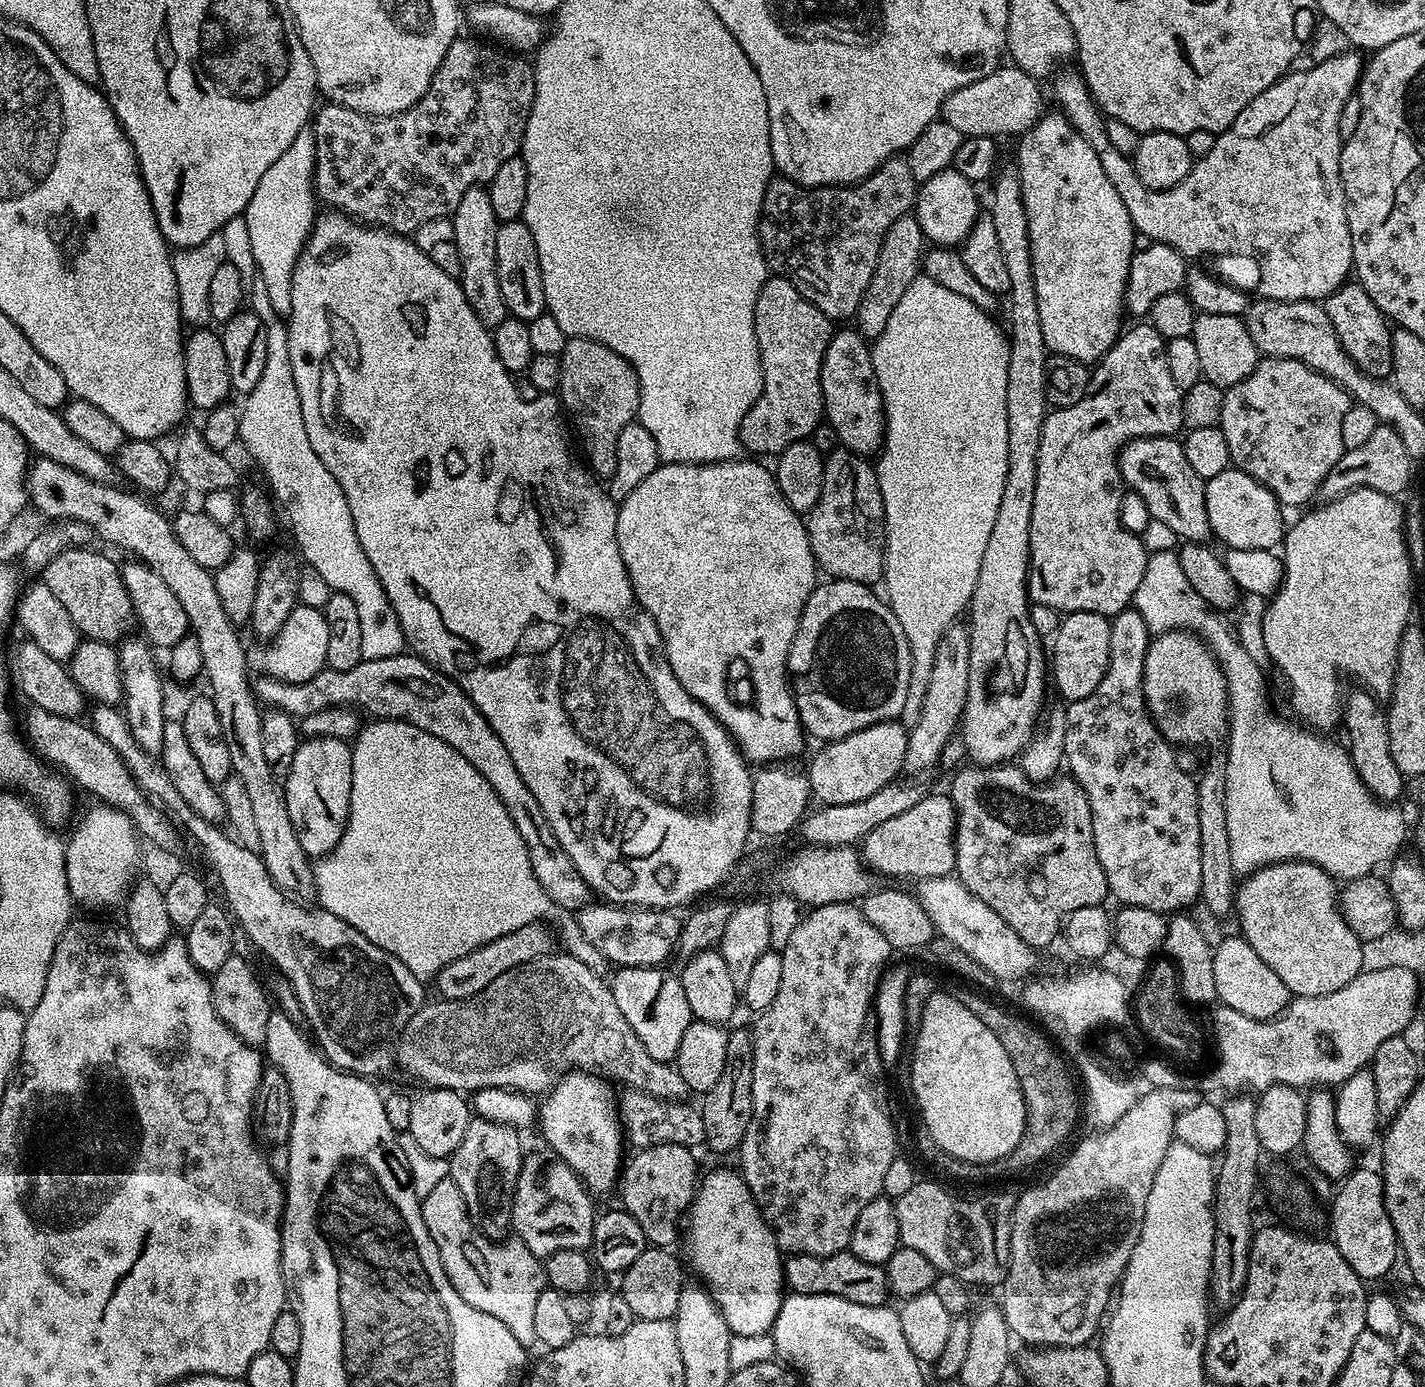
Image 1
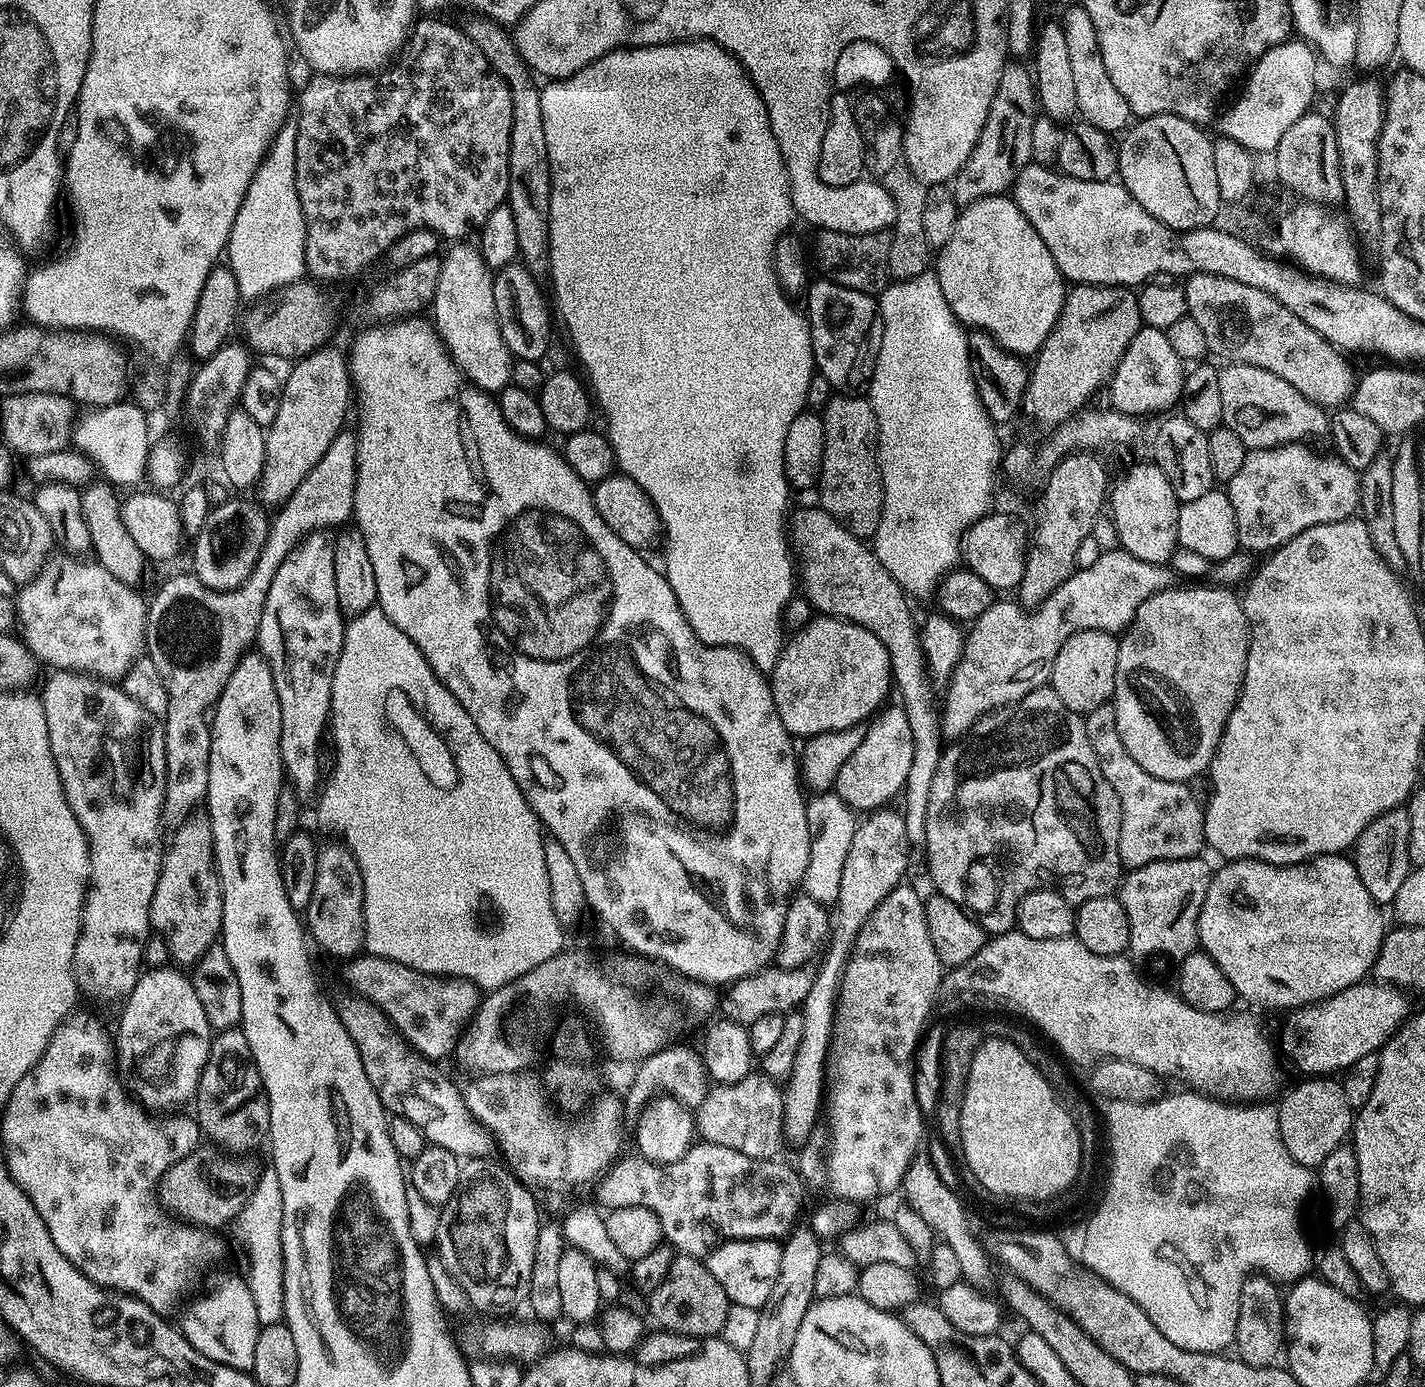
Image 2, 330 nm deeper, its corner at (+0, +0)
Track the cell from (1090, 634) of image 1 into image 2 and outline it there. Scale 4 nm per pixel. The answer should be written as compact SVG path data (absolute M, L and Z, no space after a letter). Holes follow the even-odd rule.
M1082 630L1066 638L1066 642L1062 642L1062 650L1058 650L1058 658L1054 658L1050 681L1054 694L1058 694L1072 712L1081 714L1109 703L1116 694L1119 649L1119 639L1113 633L1102 630Z

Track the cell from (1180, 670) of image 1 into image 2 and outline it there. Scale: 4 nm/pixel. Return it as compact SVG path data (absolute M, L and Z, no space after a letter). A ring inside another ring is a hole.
M1173 586L1154 594L1146 600L1138 610L1138 614L1131 624L1124 629L1119 637L1120 649L1118 650L1118 674L1116 675L1116 694L1114 707L1116 710L1116 725L1118 734L1122 738L1122 746L1130 750L1130 758L1146 770L1154 778L1163 780L1179 780L1181 782L1192 782L1196 775L1207 773L1208 765L1212 762L1212 755L1216 752L1218 742L1224 733L1226 722L1236 705L1236 699L1244 685L1246 674L1246 658L1248 657L1248 619L1244 613L1244 605L1241 597L1236 596L1231 587L1207 586L1208 588L1196 588L1200 586L1186 586L1190 588L1179 588Z

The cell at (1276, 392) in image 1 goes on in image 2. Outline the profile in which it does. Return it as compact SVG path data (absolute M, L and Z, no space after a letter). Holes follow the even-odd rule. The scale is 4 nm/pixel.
M1297 442L1279 448L1251 449L1238 474L1226 481L1241 549L1253 554L1271 554L1302 534L1302 530L1310 530L1310 526L1351 520L1357 515L1360 506L1357 469L1339 458L1333 459L1333 464L1327 464L1308 446Z

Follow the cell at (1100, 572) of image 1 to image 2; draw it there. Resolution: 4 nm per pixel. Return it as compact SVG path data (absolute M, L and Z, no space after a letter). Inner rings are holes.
M1142 326L1138 334L1126 346L1126 354L1114 370L1110 387L1112 389L1112 407L1122 415L1145 418L1151 412L1167 413L1181 403L1184 395L1185 361L1174 354L1165 329Z

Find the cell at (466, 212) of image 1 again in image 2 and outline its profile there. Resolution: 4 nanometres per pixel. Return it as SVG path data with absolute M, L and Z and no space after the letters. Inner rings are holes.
M456 242L440 260L438 286L430 305L436 332L464 377L489 394L499 394L512 379L514 357L502 338L494 306L494 272L472 242Z

